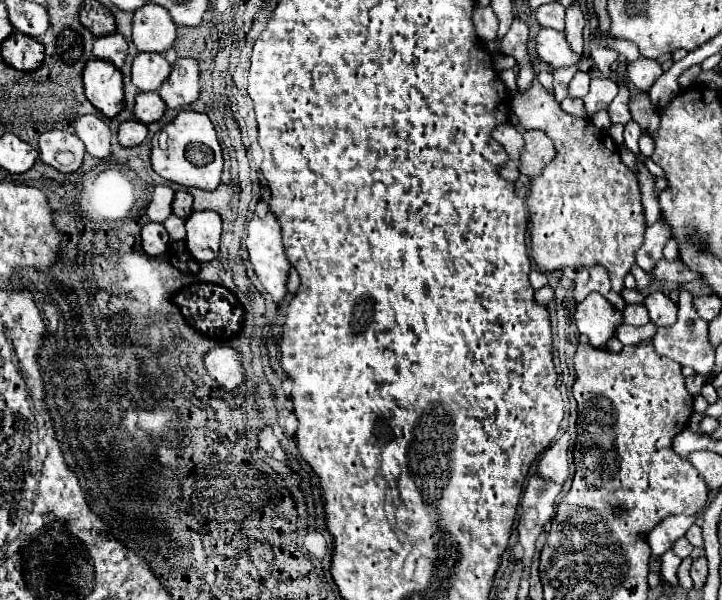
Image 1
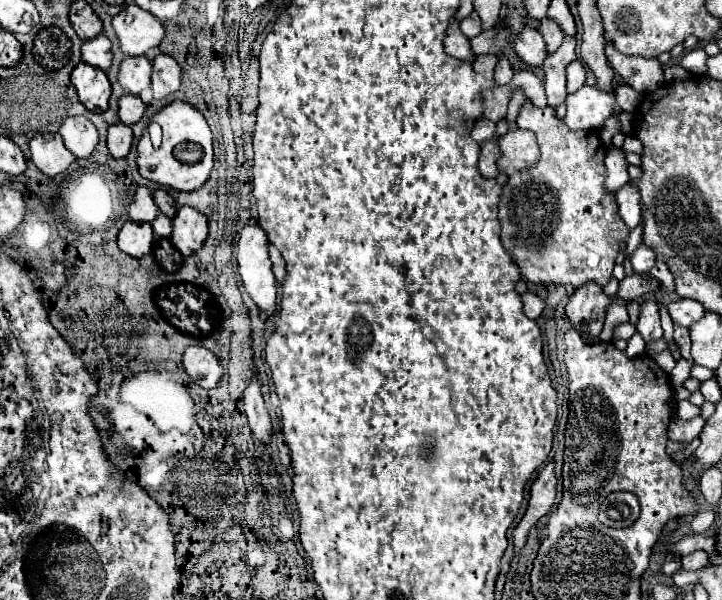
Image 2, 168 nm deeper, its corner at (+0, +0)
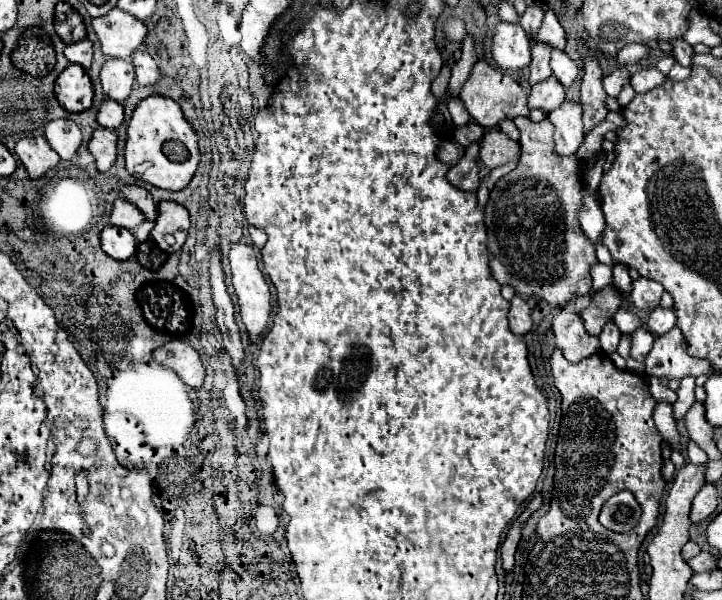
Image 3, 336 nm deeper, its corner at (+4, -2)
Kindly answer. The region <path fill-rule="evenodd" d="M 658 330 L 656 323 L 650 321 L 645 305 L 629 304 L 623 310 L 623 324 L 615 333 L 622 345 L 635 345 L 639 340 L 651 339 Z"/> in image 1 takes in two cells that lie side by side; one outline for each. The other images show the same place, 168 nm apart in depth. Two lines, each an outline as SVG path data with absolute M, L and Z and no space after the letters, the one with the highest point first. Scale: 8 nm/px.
M629 304L623 310L623 323L628 325L643 326L650 322L649 313L645 305Z
M650 321L647 325L635 326L623 323L618 327L615 337L622 345L635 345L639 340L651 339L658 330L656 323Z

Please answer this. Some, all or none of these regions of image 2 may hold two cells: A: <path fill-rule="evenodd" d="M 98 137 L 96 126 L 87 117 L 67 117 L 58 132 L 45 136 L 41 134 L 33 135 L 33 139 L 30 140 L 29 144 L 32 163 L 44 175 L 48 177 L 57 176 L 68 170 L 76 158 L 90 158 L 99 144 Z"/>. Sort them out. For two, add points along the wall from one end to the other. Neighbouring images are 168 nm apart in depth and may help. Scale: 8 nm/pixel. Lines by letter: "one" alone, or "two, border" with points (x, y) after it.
A: two, border (56, 132), (61, 137), (63, 144), (77, 157)

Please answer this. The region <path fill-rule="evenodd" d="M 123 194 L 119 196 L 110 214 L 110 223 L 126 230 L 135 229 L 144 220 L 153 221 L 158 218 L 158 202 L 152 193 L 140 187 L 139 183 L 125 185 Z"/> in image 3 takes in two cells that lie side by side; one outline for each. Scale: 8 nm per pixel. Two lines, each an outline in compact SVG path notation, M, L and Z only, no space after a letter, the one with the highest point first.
M139 183L133 185L125 185L122 188L123 198L130 201L134 206L138 207L139 211L145 216L145 220L153 221L158 218L158 202L152 193L140 187Z
M122 195L114 201L112 214L110 214L111 225L131 230L138 227L144 220L145 216L142 214L142 211L139 211L138 207L134 206L126 198L123 198Z

